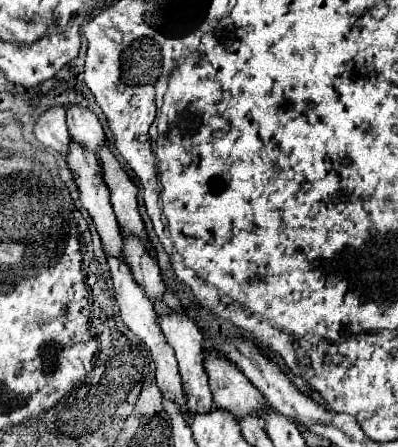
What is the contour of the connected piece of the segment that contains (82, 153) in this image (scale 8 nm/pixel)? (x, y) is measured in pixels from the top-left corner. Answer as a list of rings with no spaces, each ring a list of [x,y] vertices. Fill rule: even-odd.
[[[71,140],[69,152],[67,152],[67,166],[75,176],[75,182],[77,182],[79,194],[81,194],[81,204],[91,214],[91,218],[95,222],[95,228],[101,236],[103,252],[105,254],[115,254],[115,258],[121,258],[121,262],[125,262],[125,258],[123,258],[123,238],[119,238],[117,218],[115,218],[115,214],[111,210],[111,204],[109,204],[109,190],[107,190],[105,182],[99,176],[99,162],[97,162],[95,154],[87,154],[87,150],[83,150],[83,146],[79,146],[79,142]]]

